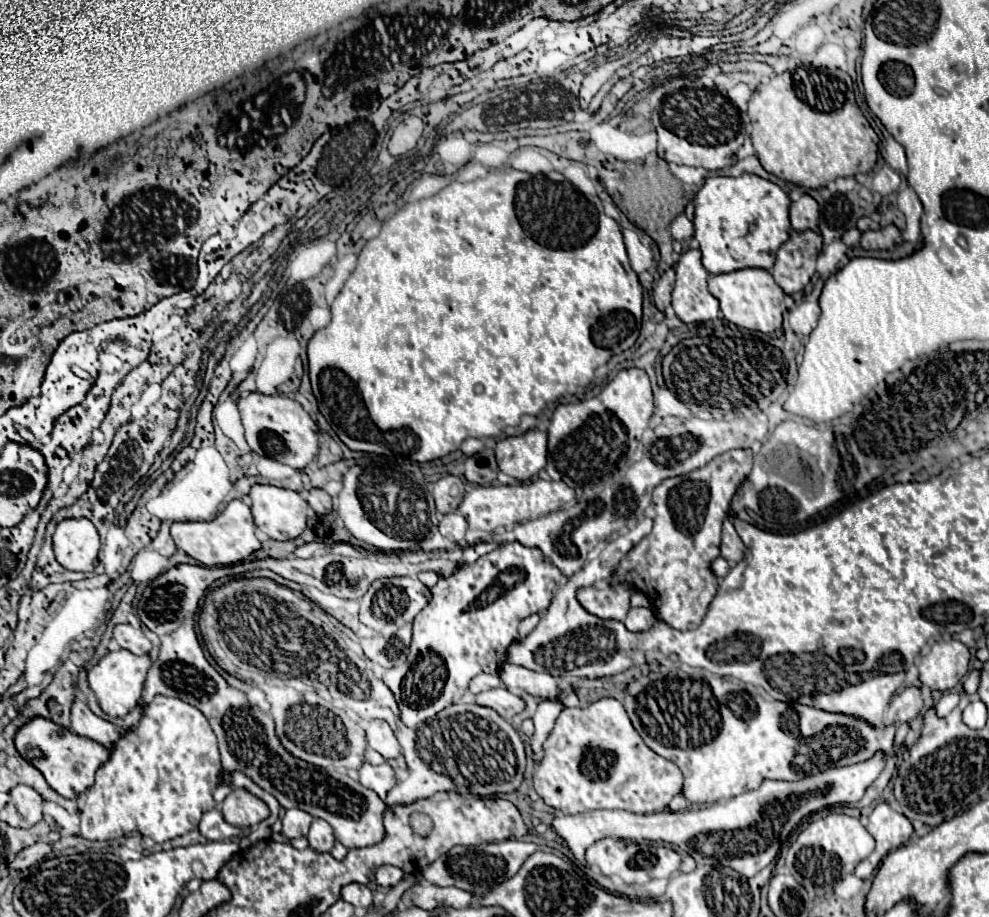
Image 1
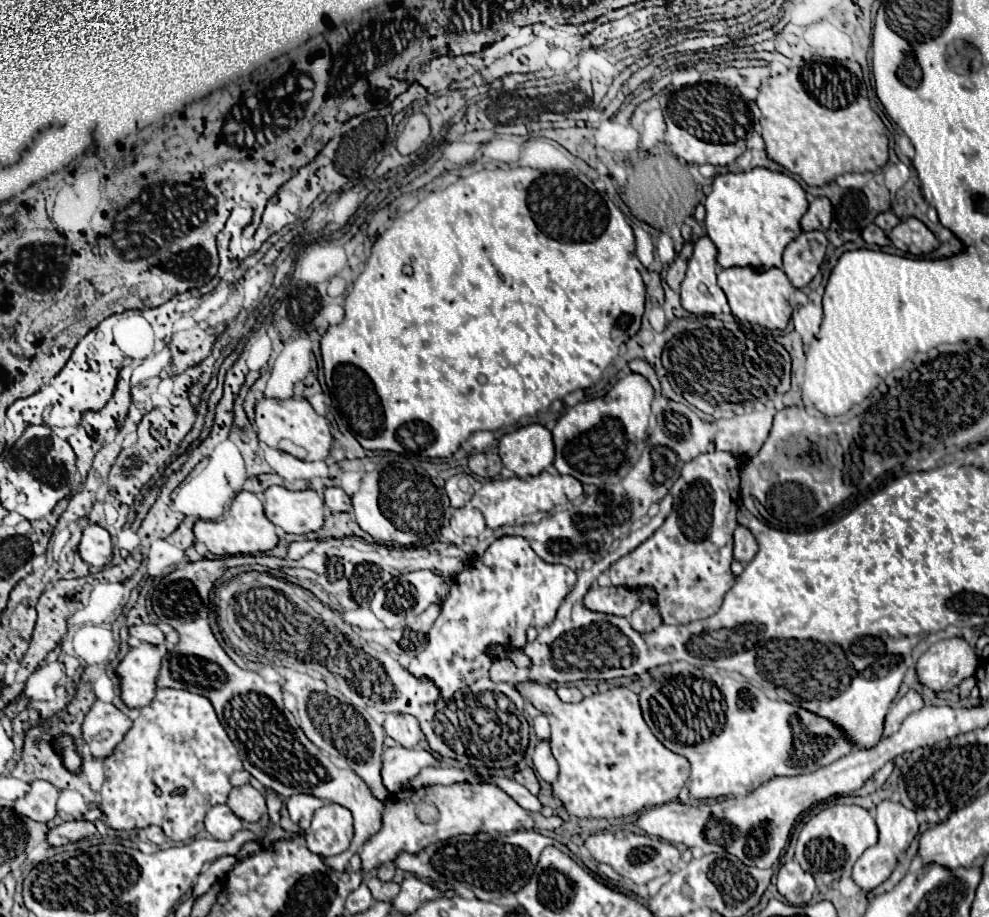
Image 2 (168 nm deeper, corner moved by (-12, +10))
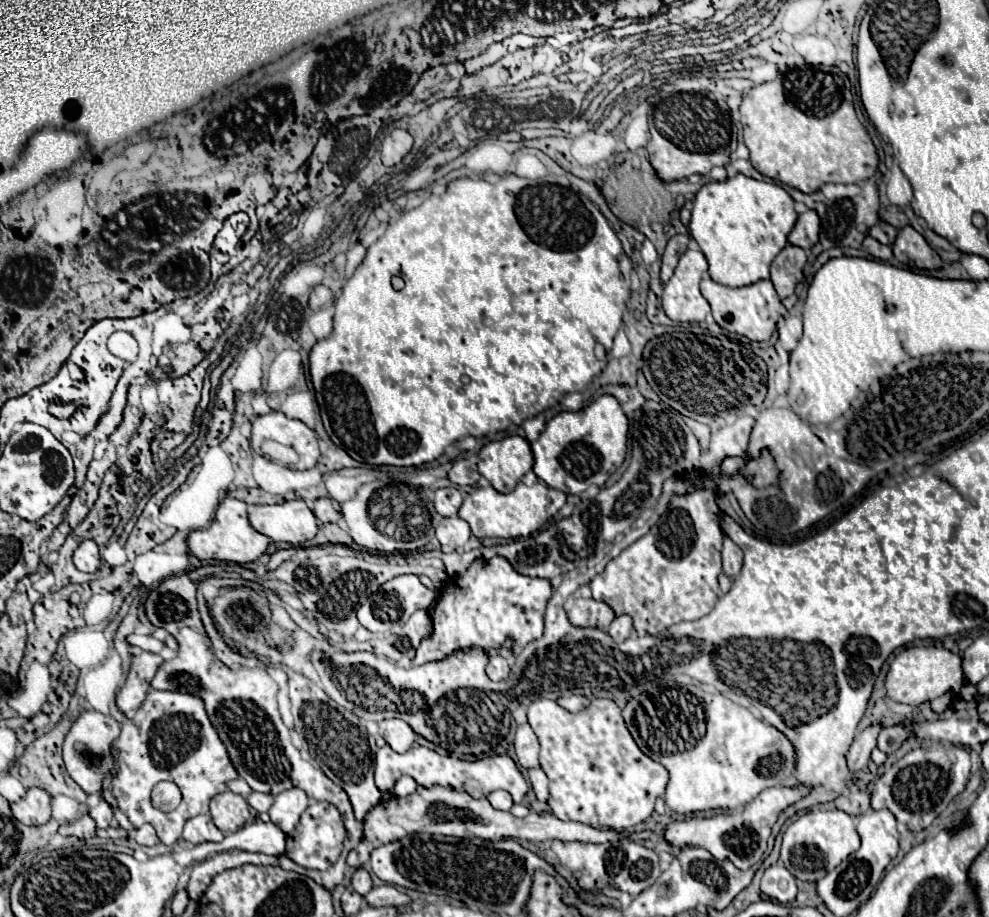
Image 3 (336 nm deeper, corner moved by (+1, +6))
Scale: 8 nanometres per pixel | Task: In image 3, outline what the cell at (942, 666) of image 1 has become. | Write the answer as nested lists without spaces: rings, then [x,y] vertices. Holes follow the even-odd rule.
[[[922,646],[922,648],[906,648],[900,654],[896,654],[894,662],[890,664],[890,670],[884,678],[886,696],[900,704],[920,706],[924,702],[932,702],[938,696],[944,696],[946,692],[958,694],[964,686],[964,672],[962,672],[962,658],[958,654],[952,654],[946,648],[936,646]]]

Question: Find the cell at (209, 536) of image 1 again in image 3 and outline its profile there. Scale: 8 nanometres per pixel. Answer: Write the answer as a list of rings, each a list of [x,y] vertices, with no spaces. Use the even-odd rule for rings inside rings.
[[[224,498],[220,502],[220,506],[216,510],[216,518],[206,530],[196,530],[196,532],[190,532],[190,536],[188,536],[188,548],[196,558],[236,562],[236,564],[254,562],[256,558],[260,558],[266,552],[268,544],[270,544],[270,540],[250,526],[248,514],[246,514],[246,504],[242,500],[234,500],[234,498]]]

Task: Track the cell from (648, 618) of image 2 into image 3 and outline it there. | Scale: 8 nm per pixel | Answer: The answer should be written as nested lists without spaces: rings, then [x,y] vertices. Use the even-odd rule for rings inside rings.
[[[618,616],[618,618],[614,618],[614,622],[608,628],[608,634],[612,636],[612,640],[616,640],[616,644],[624,642],[632,632],[634,632],[634,628],[632,628],[630,616]]]

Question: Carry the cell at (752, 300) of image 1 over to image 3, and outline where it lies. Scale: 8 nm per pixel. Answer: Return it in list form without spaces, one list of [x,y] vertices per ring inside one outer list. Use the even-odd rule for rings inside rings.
[[[704,274],[700,290],[712,308],[712,316],[714,316],[716,324],[722,330],[728,330],[728,332],[734,332],[734,334],[746,336],[748,340],[758,340],[758,342],[770,340],[770,336],[774,334],[776,320],[772,318],[774,314],[768,308],[768,298],[772,294],[776,294],[776,290],[774,290],[770,280],[760,280],[760,282],[754,282],[750,286],[742,286],[742,288],[730,288],[730,286],[716,284],[714,280],[710,280],[708,274]]]

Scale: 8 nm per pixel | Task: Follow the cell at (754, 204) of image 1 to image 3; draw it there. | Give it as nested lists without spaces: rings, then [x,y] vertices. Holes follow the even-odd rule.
[[[738,174],[724,182],[704,184],[698,190],[688,230],[708,260],[710,278],[736,288],[770,278],[770,264],[788,244],[786,238],[796,218],[794,200],[782,186]]]

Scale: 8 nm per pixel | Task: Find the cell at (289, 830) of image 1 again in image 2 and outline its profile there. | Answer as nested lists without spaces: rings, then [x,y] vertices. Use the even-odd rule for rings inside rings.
[[[297,794],[297,796],[291,796],[287,800],[287,810],[289,810],[289,816],[293,822],[297,822],[303,830],[309,828],[311,824],[311,818],[313,818],[313,812],[319,810],[325,802],[315,798],[315,796],[309,796],[309,794]]]

